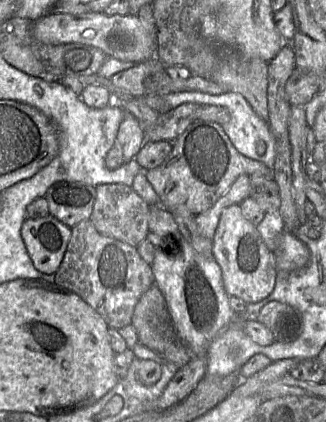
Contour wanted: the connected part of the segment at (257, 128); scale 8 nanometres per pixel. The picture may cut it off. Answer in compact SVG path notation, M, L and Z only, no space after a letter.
M183 91L169 93L163 96L165 106L168 110L185 104L193 103L197 105L214 105L228 109L231 119L222 124L224 132L229 137L233 146L243 156L265 164L273 170L276 156L276 143L273 134L270 131L268 122L259 117L247 100L239 93L226 92L219 95L211 95L199 91Z

